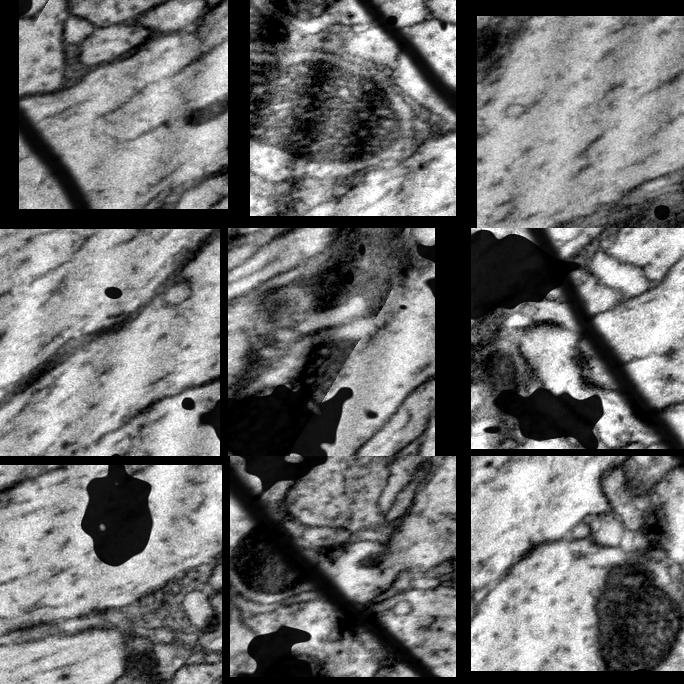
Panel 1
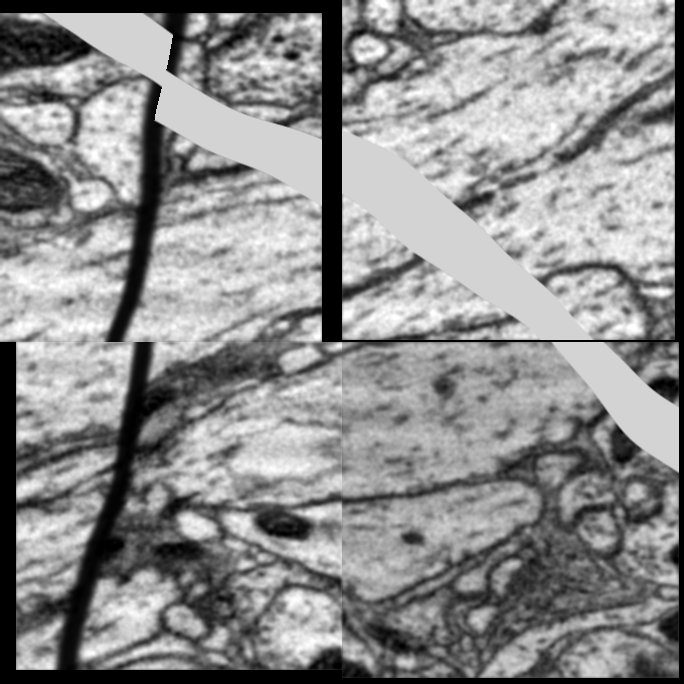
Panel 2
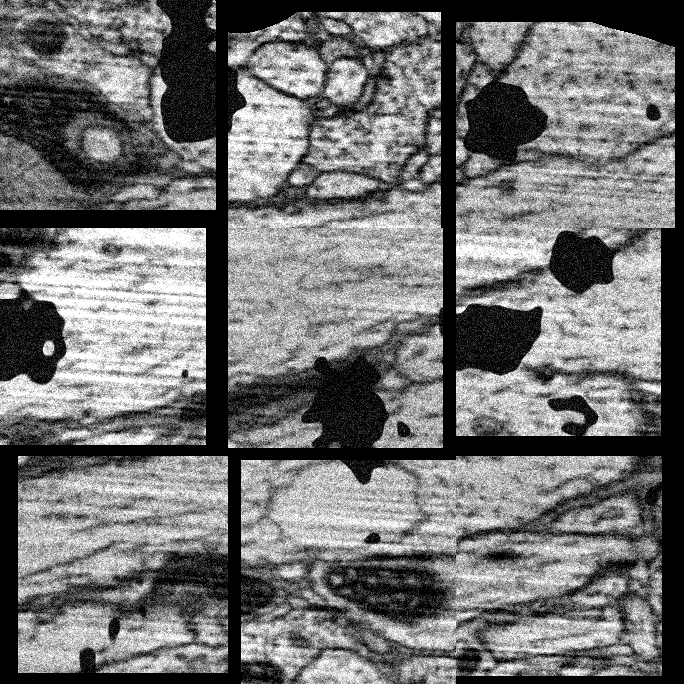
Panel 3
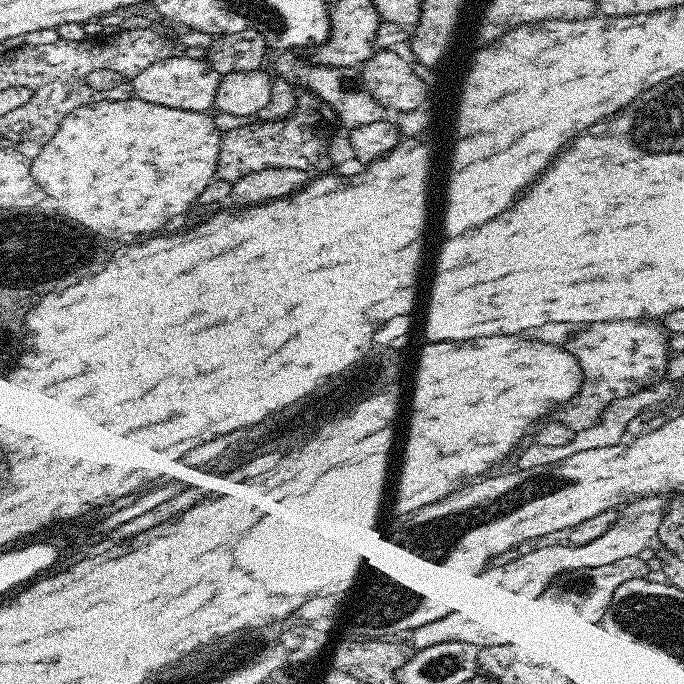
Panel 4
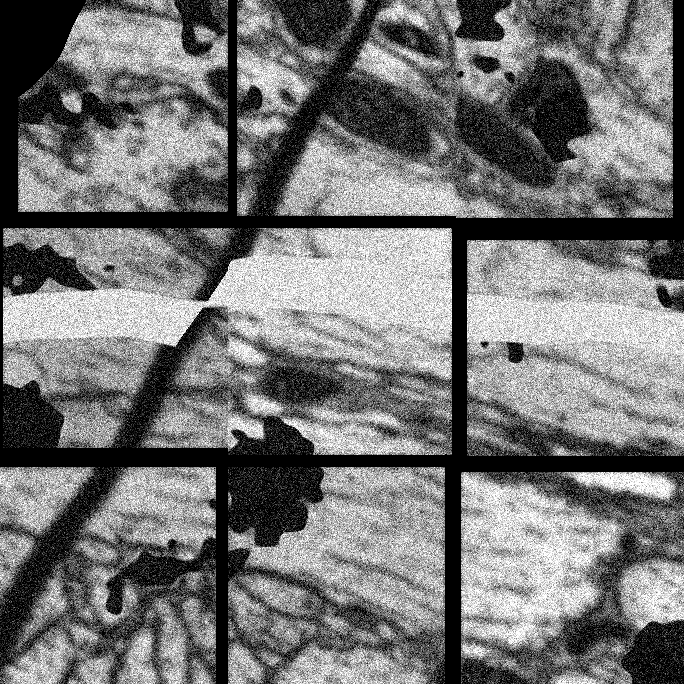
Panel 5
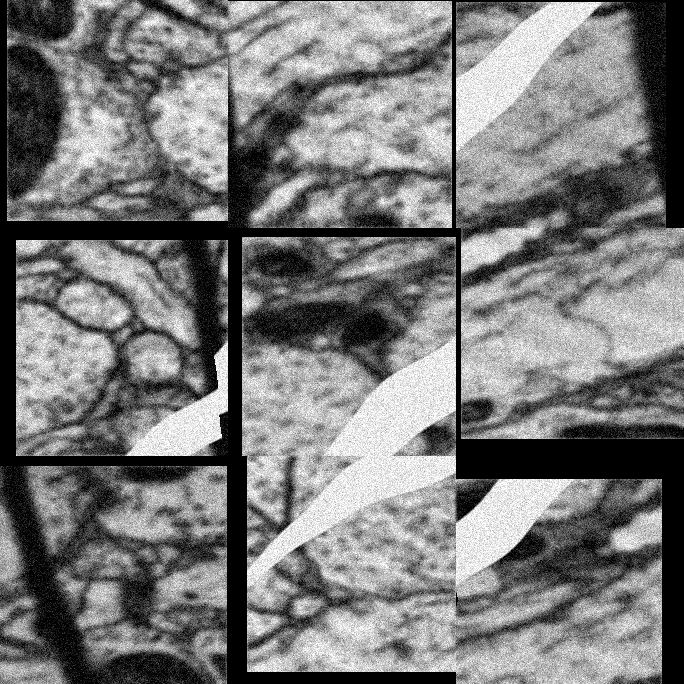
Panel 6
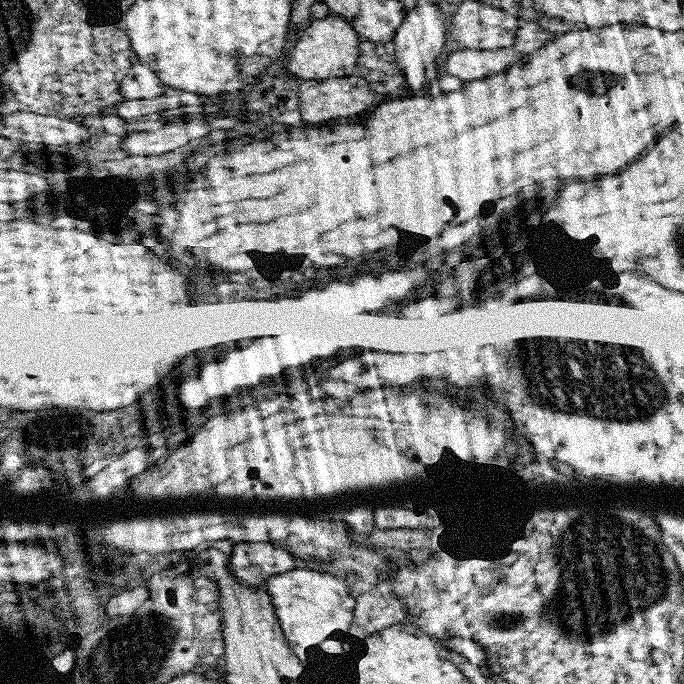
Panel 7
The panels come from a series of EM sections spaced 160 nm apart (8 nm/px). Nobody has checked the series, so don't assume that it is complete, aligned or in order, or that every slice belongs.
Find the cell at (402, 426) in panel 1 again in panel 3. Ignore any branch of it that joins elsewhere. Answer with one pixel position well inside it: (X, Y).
(256, 680)

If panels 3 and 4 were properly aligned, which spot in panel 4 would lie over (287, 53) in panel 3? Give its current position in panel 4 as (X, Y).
(170, 75)

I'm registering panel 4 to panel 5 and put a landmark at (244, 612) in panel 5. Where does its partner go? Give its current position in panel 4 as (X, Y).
(280, 151)

